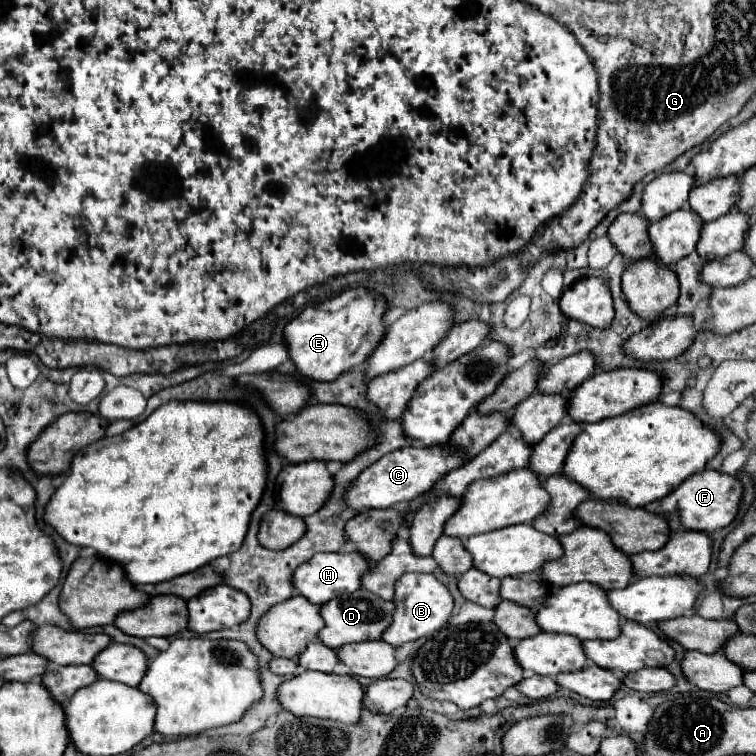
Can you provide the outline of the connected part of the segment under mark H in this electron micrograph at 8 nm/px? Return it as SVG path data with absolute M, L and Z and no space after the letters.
M351 551L351 553L319 553L295 569L291 583L293 583L295 591L299 595L303 595L307 601L311 601L315 605L323 605L323 603L327 603L339 595L357 591L359 583L361 583L361 575L367 573L369 569L371 569L371 563L363 561L363 557L357 551Z

